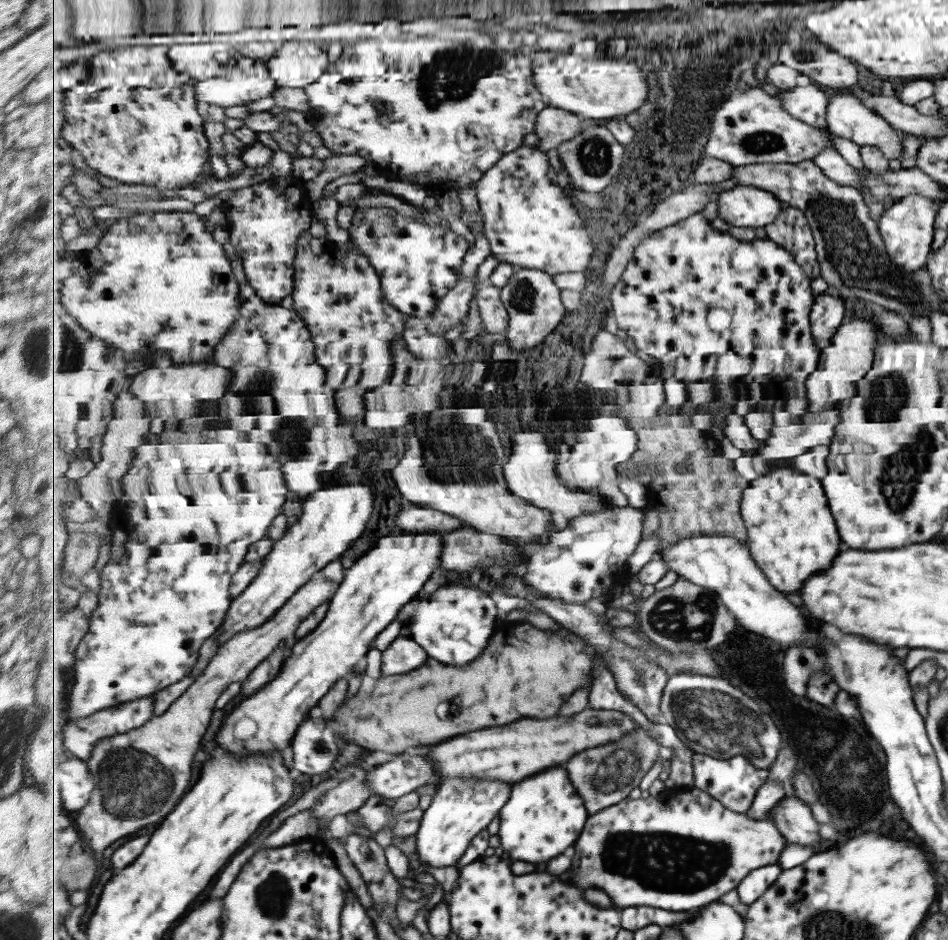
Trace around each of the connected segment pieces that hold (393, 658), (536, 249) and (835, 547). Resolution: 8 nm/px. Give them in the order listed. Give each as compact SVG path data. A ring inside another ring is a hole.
M408 634L405 638L401 636L383 652L381 676L407 674L407 672L419 668L427 658L429 658L429 654L423 646L415 642Z
M520 146L507 153L493 169L488 170L477 181L477 196L485 215L484 234L489 240L492 254L518 268L546 271L549 275L566 273L586 273L594 262L596 246L591 242L586 222L579 216L579 209L571 200L565 200L563 184L554 184L547 178L549 156L535 146Z
M792 459L769 463L769 472L760 473L742 496L741 513L748 529L747 544L773 586L779 586L779 590L787 594L799 594L813 574L831 566L831 560L839 554L839 536L819 480L797 472Z

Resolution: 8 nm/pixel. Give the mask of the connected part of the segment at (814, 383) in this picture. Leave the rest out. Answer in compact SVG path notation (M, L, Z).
M852 318L848 323L841 324L835 334L831 336L829 344L821 349L818 369L807 380L807 394L809 400L808 412L822 412L833 410L839 402L850 399L857 392L857 382L862 380L873 364L873 348L876 338L875 324L871 320Z

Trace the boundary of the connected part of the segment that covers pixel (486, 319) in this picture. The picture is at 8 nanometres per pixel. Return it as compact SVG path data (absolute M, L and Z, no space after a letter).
M493 284L479 289L476 302L488 334L507 333L510 315L501 299L501 289Z

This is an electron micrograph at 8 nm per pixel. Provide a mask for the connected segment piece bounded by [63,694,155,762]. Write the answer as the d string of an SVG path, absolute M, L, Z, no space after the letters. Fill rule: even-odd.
M155 694L147 698L139 698L133 702L121 703L111 708L100 710L99 713L93 714L88 718L79 718L68 721L64 725L64 746L68 754L87 762L94 752L95 746L105 738L125 734L131 730L139 729L145 726L154 718L153 704Z

